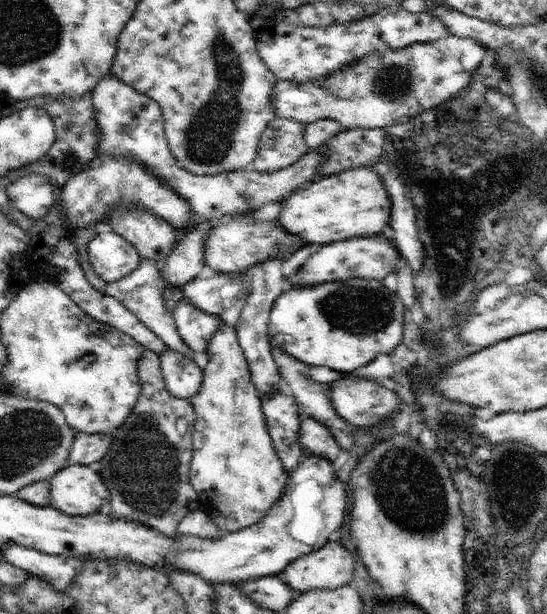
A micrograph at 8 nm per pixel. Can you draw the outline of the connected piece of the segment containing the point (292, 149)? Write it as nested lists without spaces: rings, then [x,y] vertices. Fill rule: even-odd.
[[[275,117],[263,131],[256,150],[255,160],[249,168],[253,171],[271,174],[295,164],[310,151],[307,144],[305,144],[305,140],[303,140],[305,128],[307,128],[307,125],[298,120]]]

